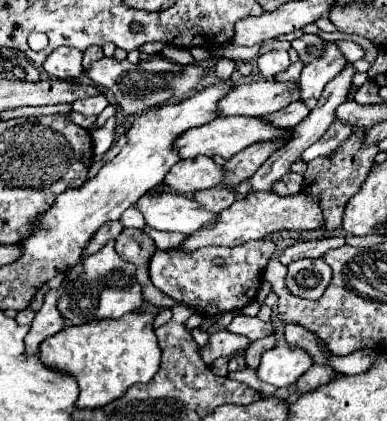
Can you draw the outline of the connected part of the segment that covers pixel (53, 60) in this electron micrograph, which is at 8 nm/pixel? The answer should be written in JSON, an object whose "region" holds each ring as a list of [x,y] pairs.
{"region":[[[59,47],[47,55],[43,69],[55,79],[77,79],[83,75],[83,53],[73,47]]]}

